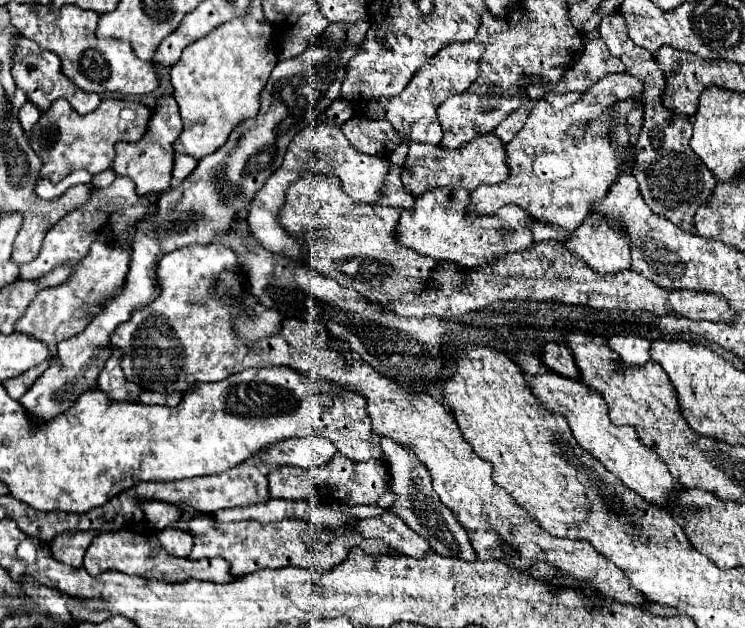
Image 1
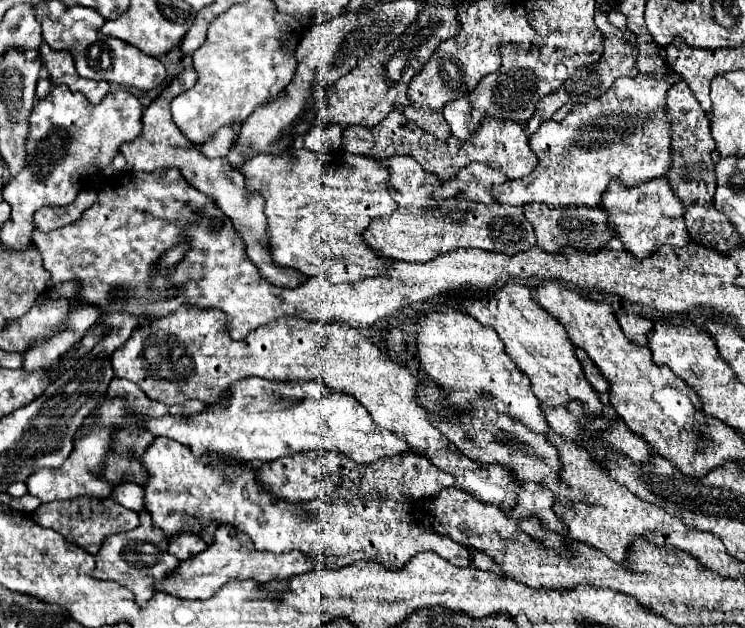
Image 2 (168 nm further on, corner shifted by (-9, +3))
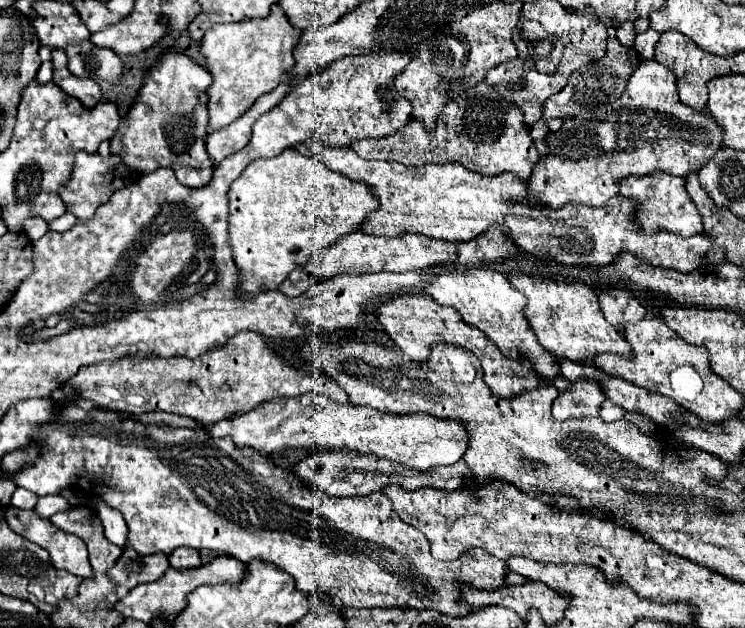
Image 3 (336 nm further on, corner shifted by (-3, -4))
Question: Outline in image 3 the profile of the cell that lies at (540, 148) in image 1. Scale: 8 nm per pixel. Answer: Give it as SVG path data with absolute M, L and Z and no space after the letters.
M654 59L642 61L628 79L626 91L620 99L604 103L598 109L580 113L572 119L566 119L560 131L548 135L546 153L540 157L540 163L534 165L528 183L528 193L532 201L546 203L554 209L560 209L570 201L600 207L608 199L618 195L616 181L622 181L630 175L650 175L654 171L666 171L670 175L686 177L688 173L702 169L720 147L722 129L716 125L712 113L708 113L706 109L696 111L678 99L676 75L670 69L666 69Z

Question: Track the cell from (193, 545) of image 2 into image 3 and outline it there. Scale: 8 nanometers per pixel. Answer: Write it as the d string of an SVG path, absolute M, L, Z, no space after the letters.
M190 547L176 549L168 557L168 561L174 569L196 569L196 567L200 567L200 555L196 549L190 549Z

